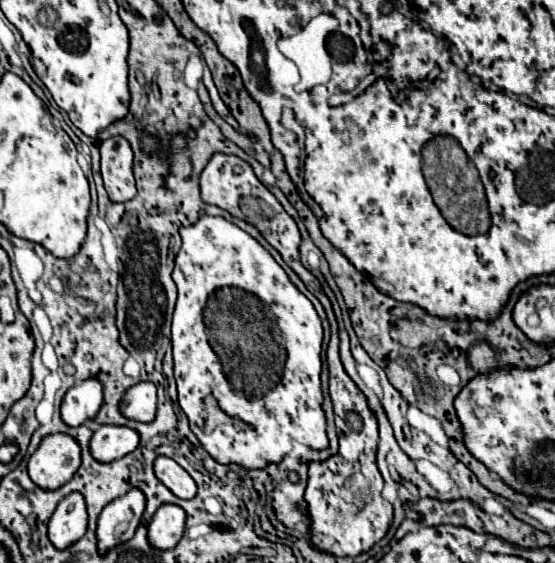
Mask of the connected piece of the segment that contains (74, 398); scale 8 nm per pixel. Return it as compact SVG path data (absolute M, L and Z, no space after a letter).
M97 377L85 379L65 393L61 403L61 419L71 427L79 427L95 419L101 405L103 405L103 383Z

